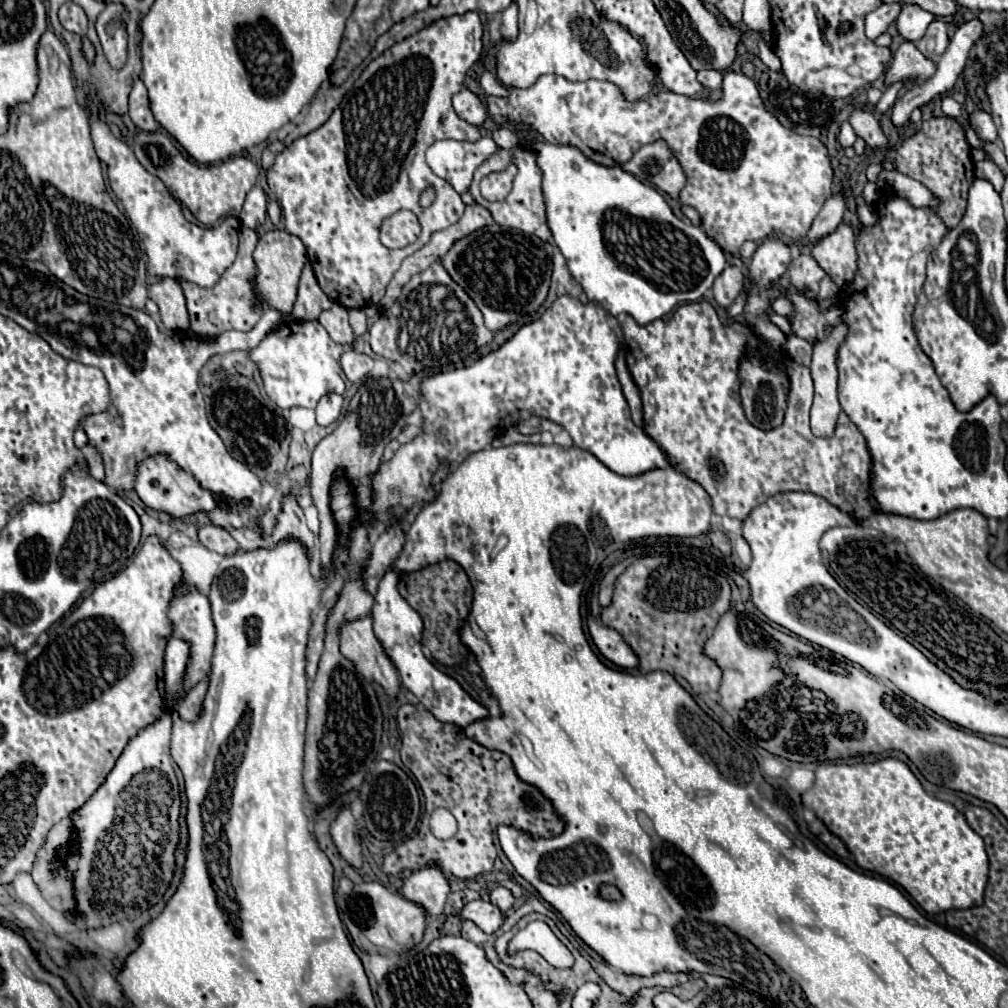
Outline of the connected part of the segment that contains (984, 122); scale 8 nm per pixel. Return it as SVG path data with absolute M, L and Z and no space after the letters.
M974 111L968 121L970 121L970 127L980 135L980 139L992 141L992 139L998 137L996 125L994 125L992 117L990 117L986 111Z

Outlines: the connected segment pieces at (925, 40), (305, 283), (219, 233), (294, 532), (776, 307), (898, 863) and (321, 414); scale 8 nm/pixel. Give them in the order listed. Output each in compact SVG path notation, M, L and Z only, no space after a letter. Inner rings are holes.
M934 19L924 37L916 43L916 47L928 57L928 59L936 59L944 53L944 49L948 47L948 25L942 21L942 19Z
M308 263L302 271L300 285L298 285L298 299L292 309L292 319L296 321L314 321L324 309L330 309L332 301L326 297L326 293L320 289L312 265Z
M88 103L86 113L90 119L94 149L100 161L108 163L110 187L122 201L128 219L144 241L146 255L150 259L148 273L152 277L174 277L192 281L200 287L212 287L222 277L224 269L228 269L236 259L240 221L236 217L226 217L218 227L198 227L190 223L182 213L182 205L170 195L166 185L138 163L132 149L122 139L110 133L110 127L100 121L98 113L94 113Z
M292 493L282 497L282 511L276 517L272 541L276 543L276 541L282 541L284 537L296 537L298 541L304 541L304 545L308 545L310 553L314 549L314 535L308 529L304 513Z
M782 295L782 297L778 297L778 299L774 299L774 301L770 301L770 307L772 307L772 311L776 311L778 315L790 315L792 313L792 305L790 305L790 301Z
M892 757L860 765L820 763L814 775L814 787L802 795L802 805L812 809L816 817L844 841L858 867L876 871L878 875L904 887L928 915L948 909L968 909L984 903L988 855L984 851L982 837L970 829L964 815L958 813L954 805L928 795L906 763Z
M330 393L328 397L322 397L318 401L318 407L316 407L316 421L318 425L330 425L338 419L342 411L342 395L338 393Z

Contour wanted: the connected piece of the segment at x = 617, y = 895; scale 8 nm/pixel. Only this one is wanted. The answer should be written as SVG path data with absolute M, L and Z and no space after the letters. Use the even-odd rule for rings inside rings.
M600 885L598 895L600 895L602 899L608 899L608 901L620 901L620 899L622 899L622 893L620 893L614 885Z

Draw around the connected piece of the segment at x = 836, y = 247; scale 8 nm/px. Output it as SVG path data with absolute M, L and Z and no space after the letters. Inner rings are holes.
M842 221L836 231L818 239L812 245L812 257L842 289L856 273L854 225L850 221Z

